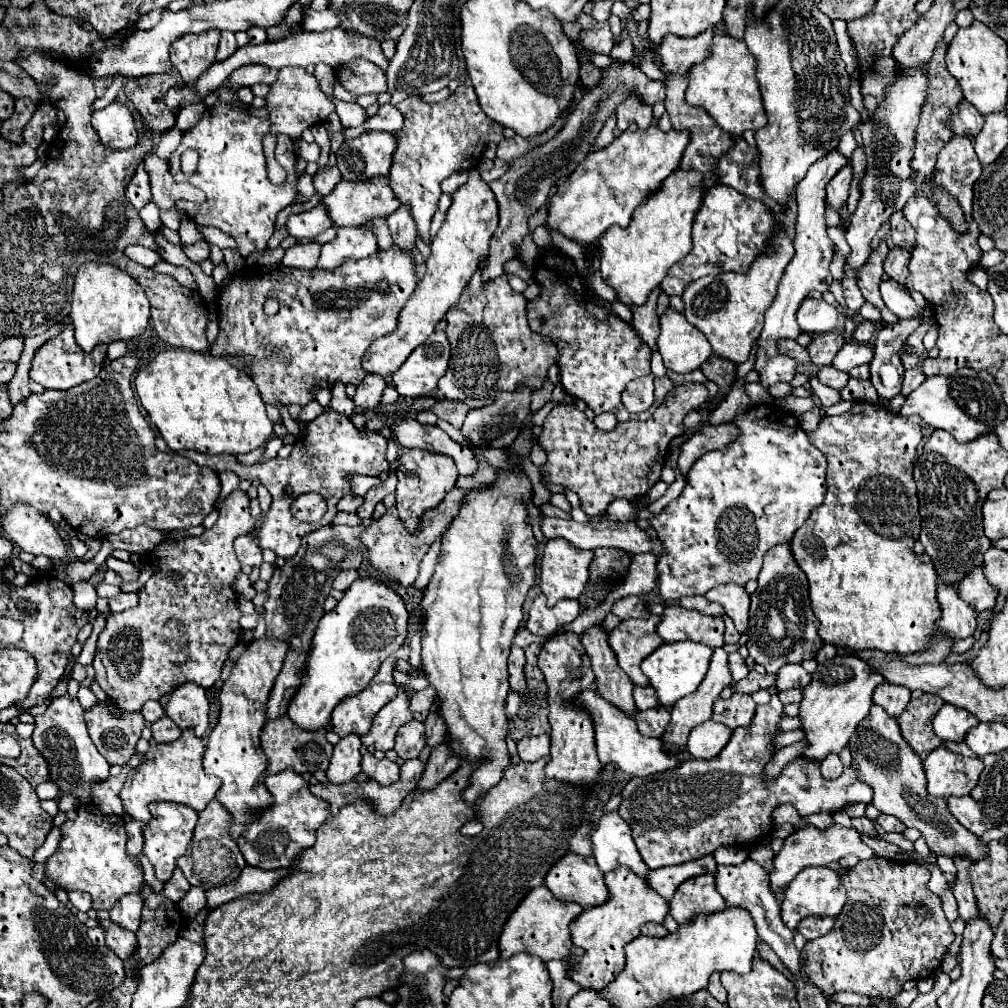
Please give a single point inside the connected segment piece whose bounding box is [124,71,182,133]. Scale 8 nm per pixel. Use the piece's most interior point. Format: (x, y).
(147, 93)

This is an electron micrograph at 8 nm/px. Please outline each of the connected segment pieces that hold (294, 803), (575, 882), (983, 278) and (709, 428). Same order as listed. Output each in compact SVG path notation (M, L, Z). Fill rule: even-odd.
M282 771L270 775L266 777L264 783L272 793L274 803L254 815L254 819L242 831L238 839L238 847L248 865L260 869L284 869L290 867L292 861L296 861L302 851L314 845L316 831L330 817L330 805L322 799L316 799L310 793L308 783L294 771Z
M572 853L564 855L564 859L560 859L552 871L548 871L544 885L556 899L576 901L582 907L602 905L608 899L604 875L596 867L596 861Z
M976 267L976 269L968 271L968 273L972 273L970 279L972 279L972 283L974 283L976 287L980 287L980 289L988 289L988 273L986 273L984 267Z
M732 421L720 425L704 425L688 441L684 441L678 459L678 469L686 475L698 457L712 449L722 449L726 443L732 443L736 435L740 435L740 429L736 429Z

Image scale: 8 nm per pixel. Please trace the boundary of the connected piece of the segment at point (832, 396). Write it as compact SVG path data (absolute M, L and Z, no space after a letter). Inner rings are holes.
M812 377L810 379L810 385L812 385L812 391L816 393L816 397L820 399L820 403L822 403L822 407L832 407L832 405L836 405L842 397L840 397L840 393L836 391L836 389L832 389L832 387L826 387L824 383L820 383L816 377Z

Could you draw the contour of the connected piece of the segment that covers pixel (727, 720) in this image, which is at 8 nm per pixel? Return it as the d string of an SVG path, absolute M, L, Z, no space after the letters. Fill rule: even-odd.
M734 693L730 699L718 697L712 709L712 719L730 729L748 727L754 715L756 715L756 701L744 693Z

